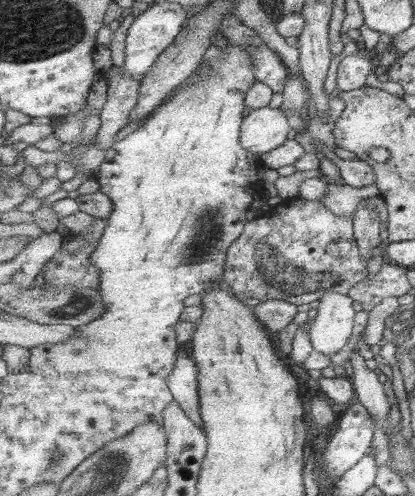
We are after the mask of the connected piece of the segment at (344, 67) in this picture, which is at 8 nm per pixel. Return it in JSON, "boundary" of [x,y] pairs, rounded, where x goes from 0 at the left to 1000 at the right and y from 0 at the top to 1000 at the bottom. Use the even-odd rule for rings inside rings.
{"boundary":[[[863,101],[822,121],[812,143],[810,175],[819,181],[848,183],[882,171],[887,151],[913,143],[901,137],[901,127],[882,111],[887,111],[884,101]]]}

